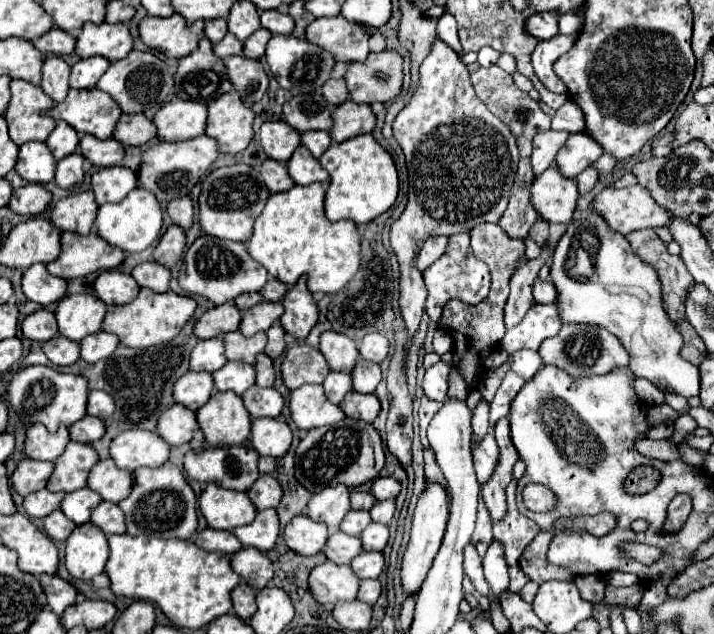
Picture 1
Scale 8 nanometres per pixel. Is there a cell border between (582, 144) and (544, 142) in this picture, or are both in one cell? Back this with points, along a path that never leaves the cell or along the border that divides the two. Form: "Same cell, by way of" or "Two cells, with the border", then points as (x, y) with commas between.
Two cells, with the border (554, 166), (554, 158), (557, 156), (559, 149), (561, 149), (561, 147), (567, 142), (567, 139), (570, 137), (570, 134)

